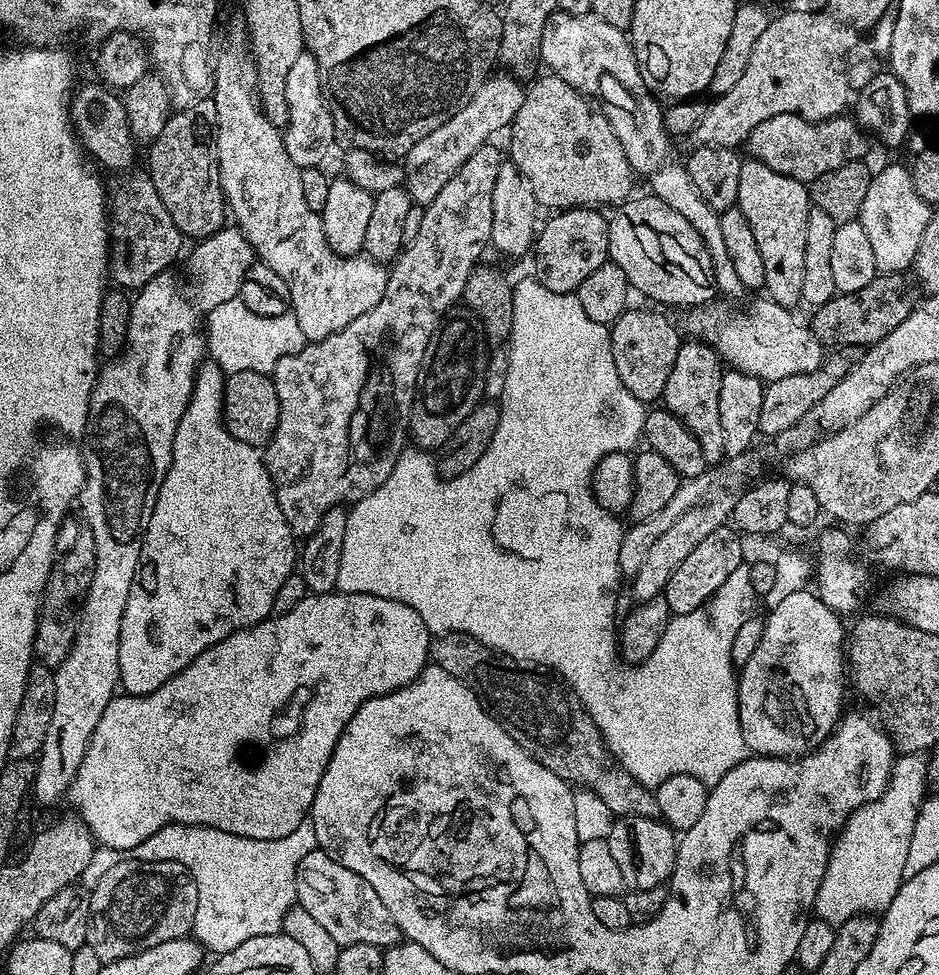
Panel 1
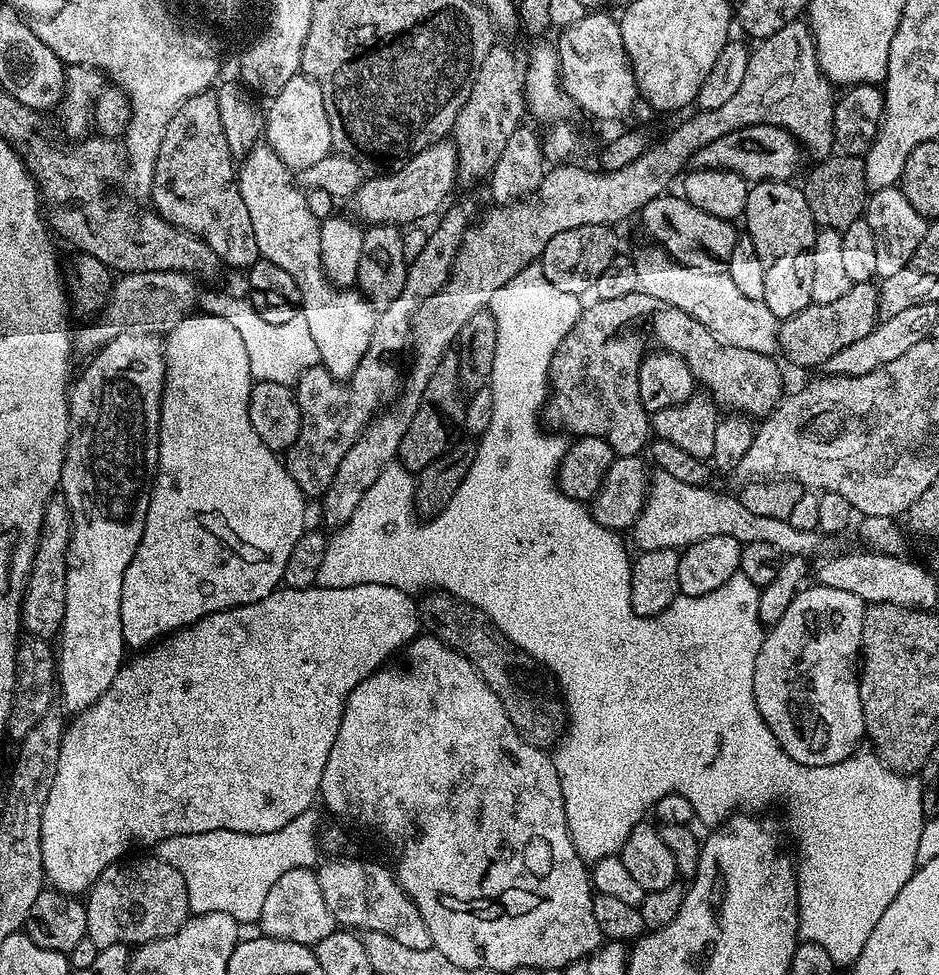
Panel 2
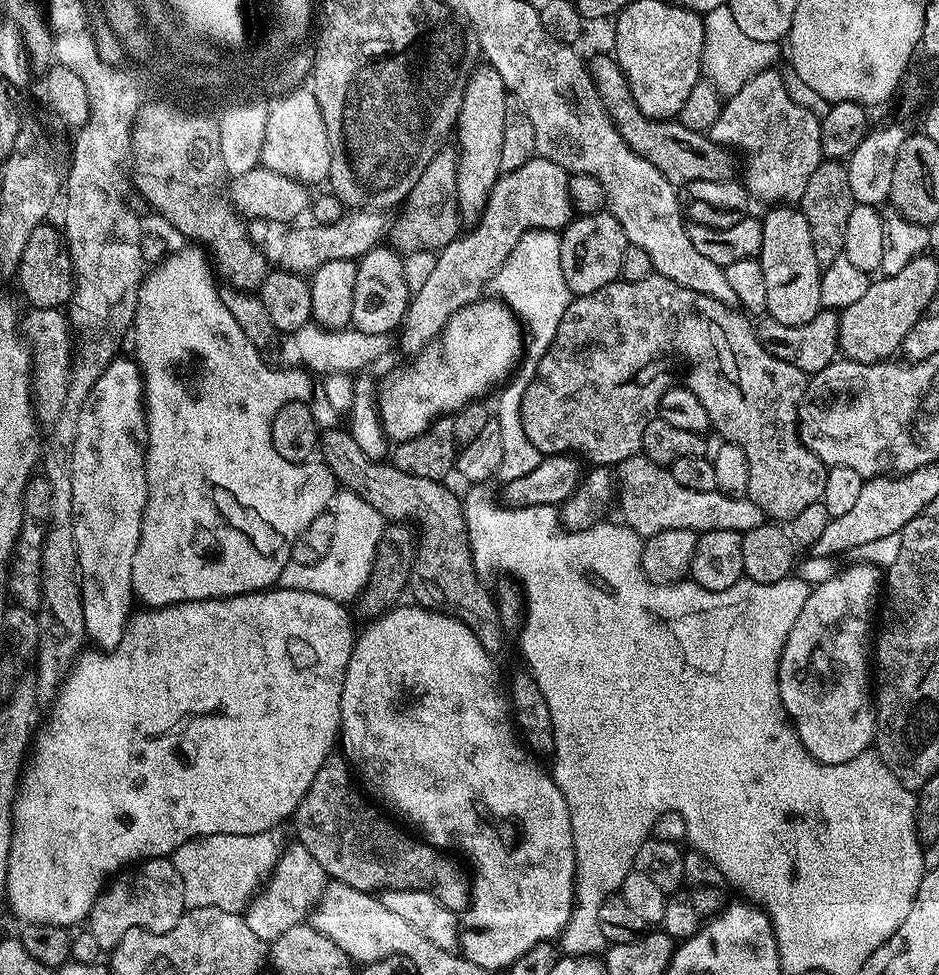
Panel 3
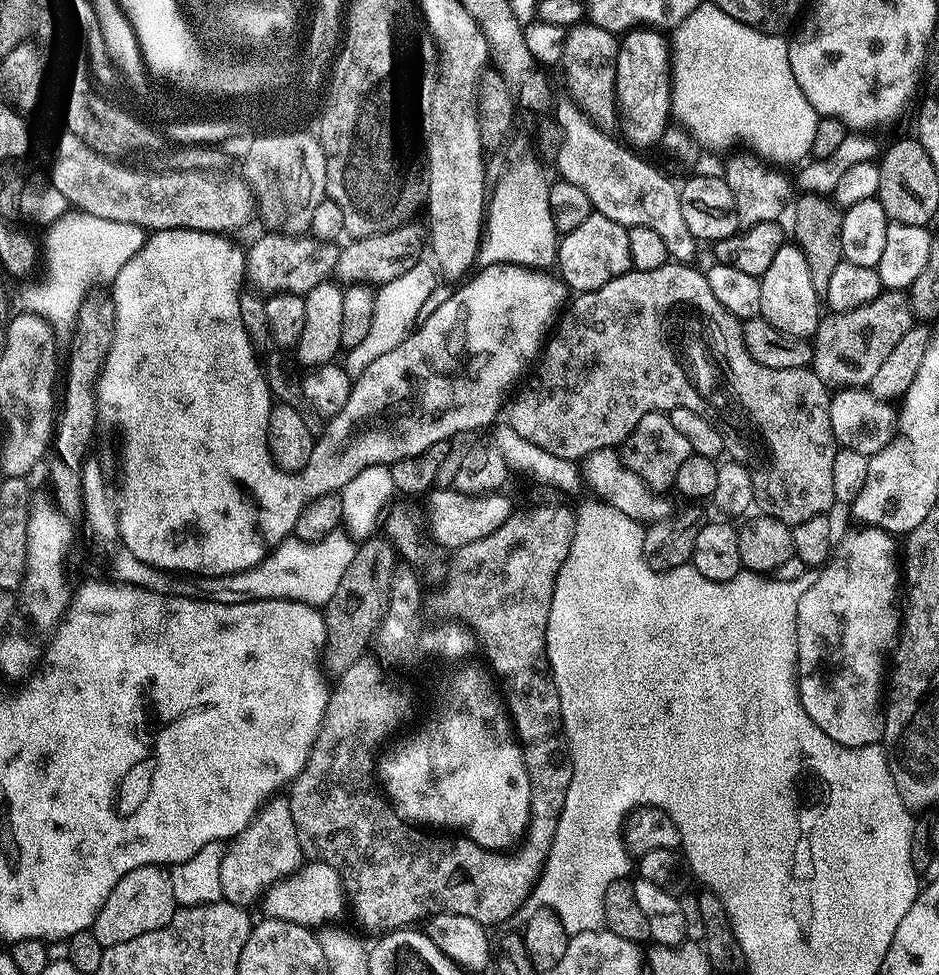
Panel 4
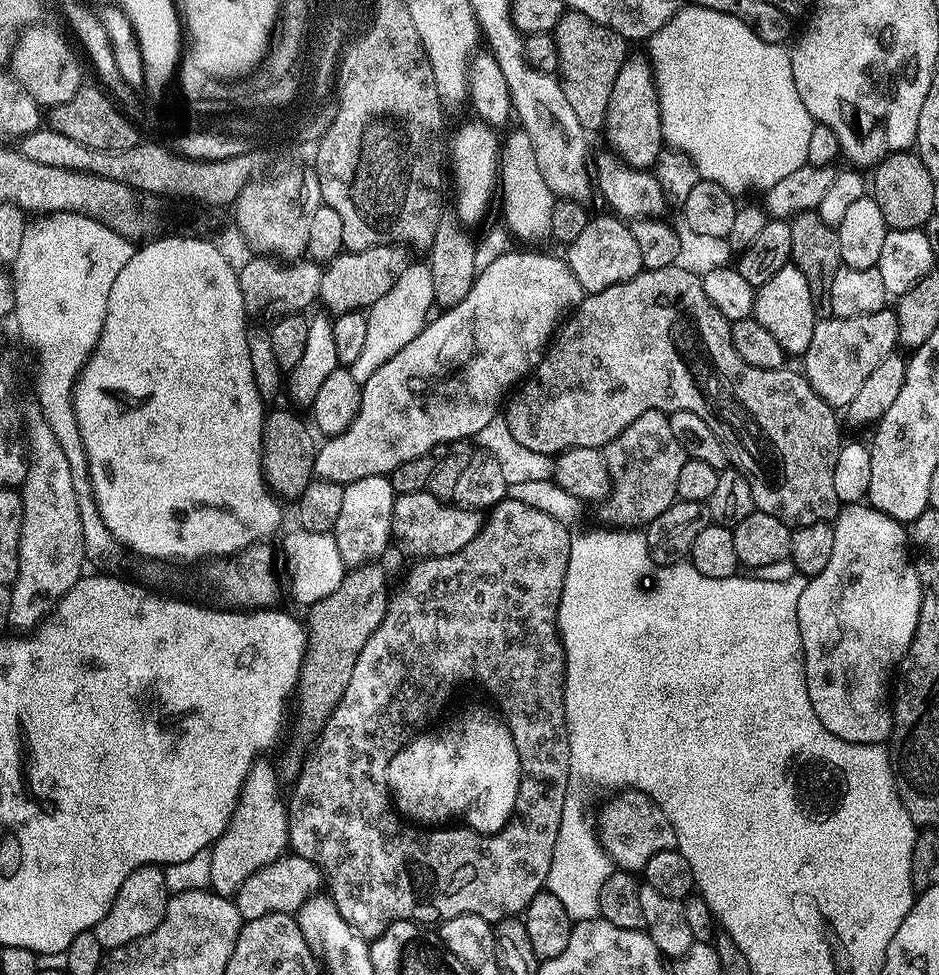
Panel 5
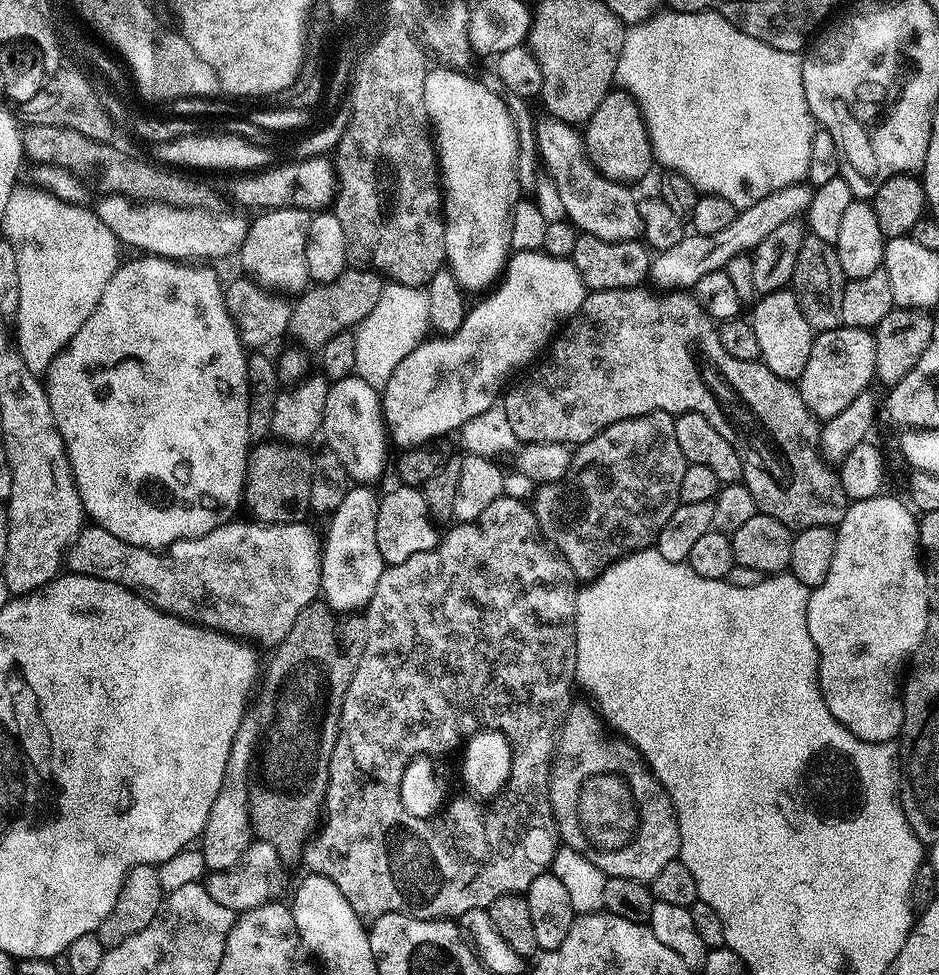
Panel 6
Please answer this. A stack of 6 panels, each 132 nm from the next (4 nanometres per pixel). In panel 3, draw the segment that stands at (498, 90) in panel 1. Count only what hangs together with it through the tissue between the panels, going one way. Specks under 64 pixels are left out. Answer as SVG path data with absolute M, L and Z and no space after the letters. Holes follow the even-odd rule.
M348 210L338 222L333 224L309 223L309 228L293 227L284 245L280 248L279 267L286 272L311 274L318 270L324 262L335 260L355 260L368 253L381 243L380 240L389 235L390 220L384 212L365 212L363 210Z

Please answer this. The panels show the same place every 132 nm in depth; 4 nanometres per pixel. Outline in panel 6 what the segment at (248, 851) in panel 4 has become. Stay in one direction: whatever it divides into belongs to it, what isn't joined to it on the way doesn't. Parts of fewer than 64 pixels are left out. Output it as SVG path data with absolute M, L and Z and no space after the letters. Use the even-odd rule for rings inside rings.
M245 718L238 726L238 734L234 734L230 746L230 758L226 758L226 774L222 778L222 790L218 790L218 798L214 798L214 806L210 806L210 814L206 818L202 851L205 869L213 873L233 868L254 839L248 813L248 777L256 755L256 743L260 737L261 727L259 719L256 718Z

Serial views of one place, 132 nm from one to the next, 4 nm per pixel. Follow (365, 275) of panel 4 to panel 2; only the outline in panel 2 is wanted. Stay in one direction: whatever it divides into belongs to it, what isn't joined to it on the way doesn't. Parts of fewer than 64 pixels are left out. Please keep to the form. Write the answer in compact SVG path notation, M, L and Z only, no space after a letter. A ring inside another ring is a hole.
M503 42L493 44L482 66L478 66L472 78L470 98L466 100L466 106L458 110L458 118L450 133L450 140L456 145L458 158L456 179L461 185L468 184L471 180L487 181L494 166L498 166L498 157L502 155L502 149L506 147L510 134L514 134L514 130L518 130L525 123L525 67L525 57L520 57L514 49L507 48Z

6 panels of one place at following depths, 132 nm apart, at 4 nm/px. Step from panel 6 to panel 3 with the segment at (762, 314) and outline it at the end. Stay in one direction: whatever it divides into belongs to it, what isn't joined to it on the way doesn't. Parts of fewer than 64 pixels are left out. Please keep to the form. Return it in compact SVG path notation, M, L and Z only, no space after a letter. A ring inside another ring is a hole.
M772 206L762 216L762 246L759 261L762 274L766 274L767 315L782 322L782 326L802 326L810 322L822 311L820 306L820 273L822 271L818 258L814 258L814 242L810 238L810 222L806 222L803 212L796 206Z

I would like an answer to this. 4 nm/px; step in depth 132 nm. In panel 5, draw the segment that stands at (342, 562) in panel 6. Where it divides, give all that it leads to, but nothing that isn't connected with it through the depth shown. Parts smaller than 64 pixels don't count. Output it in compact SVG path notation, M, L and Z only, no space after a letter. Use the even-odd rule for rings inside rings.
M371 475L369 478L360 478L356 482L343 485L343 487L342 510L339 511L334 527L334 535L338 546L338 554L342 558L342 562L349 569L354 569L364 564L379 561L381 559L379 556L387 550L388 544L390 548L390 541L392 540L392 511L394 510L394 502L398 493L392 489L392 482L388 476Z

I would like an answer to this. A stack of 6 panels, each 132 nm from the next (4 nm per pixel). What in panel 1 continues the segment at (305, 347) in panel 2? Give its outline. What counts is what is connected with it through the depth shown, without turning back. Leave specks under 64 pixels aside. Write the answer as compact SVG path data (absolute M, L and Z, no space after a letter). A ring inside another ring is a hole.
M239 297L222 302L206 314L205 337L209 357L227 373L255 370L270 374L283 357L296 354L308 341L295 315L262 316L254 314Z

